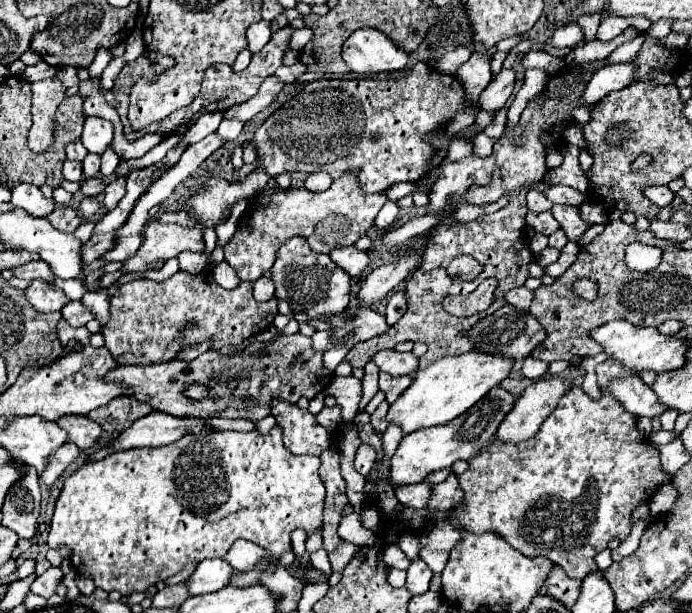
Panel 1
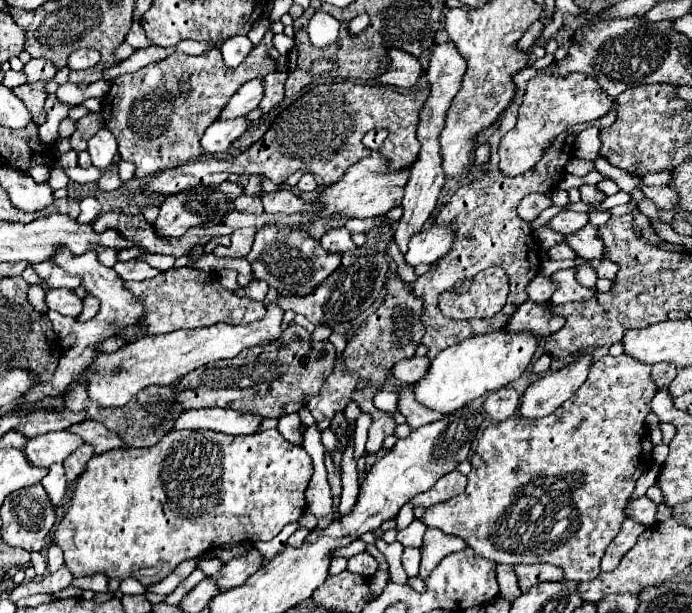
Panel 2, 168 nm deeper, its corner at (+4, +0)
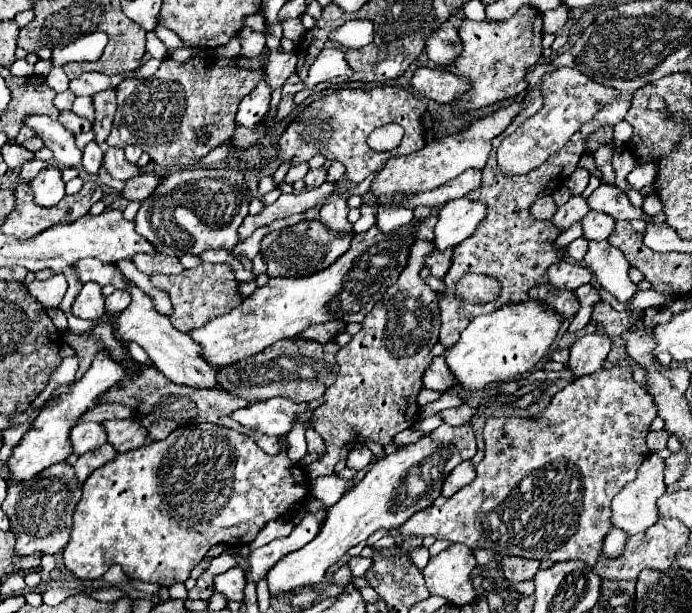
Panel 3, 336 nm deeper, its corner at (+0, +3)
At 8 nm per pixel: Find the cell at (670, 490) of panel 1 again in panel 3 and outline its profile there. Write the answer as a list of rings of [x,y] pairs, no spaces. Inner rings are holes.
[[[651,453],[643,465],[639,467],[637,477],[635,481],[627,483],[619,493],[617,497],[613,497],[613,515],[611,515],[611,521],[615,527],[627,531],[629,535],[635,535],[635,533],[643,533],[645,529],[649,529],[657,519],[659,519],[659,511],[657,511],[657,499],[665,493],[664,483],[664,460]]]

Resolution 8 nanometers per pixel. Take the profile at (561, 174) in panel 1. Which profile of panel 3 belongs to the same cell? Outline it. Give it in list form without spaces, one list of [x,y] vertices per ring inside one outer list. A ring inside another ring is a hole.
[[[601,183],[593,193],[591,193],[591,197],[587,199],[587,203],[589,203],[589,207],[591,209],[595,209],[595,211],[601,211],[601,213],[607,213],[607,215],[611,215],[613,219],[617,219],[617,221],[621,221],[621,219],[647,219],[647,221],[651,221],[651,223],[657,223],[657,225],[661,225],[661,223],[665,223],[665,215],[663,213],[659,213],[659,215],[653,215],[651,219],[649,219],[649,215],[643,211],[643,209],[635,209],[633,205],[631,205],[631,201],[629,201],[629,197],[619,189],[619,187],[611,187],[611,185],[607,185],[607,183]]]

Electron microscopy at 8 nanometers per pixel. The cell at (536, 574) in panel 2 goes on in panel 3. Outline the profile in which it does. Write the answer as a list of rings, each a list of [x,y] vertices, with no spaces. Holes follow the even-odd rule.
[[[503,557],[501,565],[503,565],[505,577],[511,583],[533,579],[537,571],[553,567],[551,561],[533,561],[533,559],[523,559],[523,557]]]

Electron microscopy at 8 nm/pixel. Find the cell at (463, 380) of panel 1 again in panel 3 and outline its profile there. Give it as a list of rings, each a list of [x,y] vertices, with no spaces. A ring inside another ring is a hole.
[[[537,301],[513,303],[501,307],[495,313],[477,315],[445,357],[457,387],[465,391],[481,391],[493,383],[511,381],[525,375],[547,353],[561,327],[561,321],[563,317],[547,311]]]

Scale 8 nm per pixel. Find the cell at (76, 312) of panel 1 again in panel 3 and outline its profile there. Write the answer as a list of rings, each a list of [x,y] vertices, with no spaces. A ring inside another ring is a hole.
[[[123,289],[113,291],[109,297],[105,297],[105,311],[107,311],[107,315],[121,313],[129,305],[129,301],[131,301],[131,297],[129,297],[127,291],[123,291]]]

